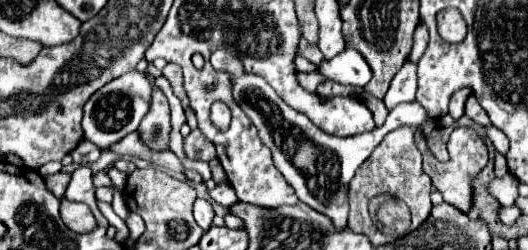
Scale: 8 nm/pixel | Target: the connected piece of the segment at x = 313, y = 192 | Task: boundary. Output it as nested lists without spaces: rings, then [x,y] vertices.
[[[216,50],[212,54],[212,66],[216,70],[228,70],[232,74],[234,82],[234,98],[242,106],[242,110],[248,114],[248,118],[254,122],[254,126],[260,132],[262,142],[272,150],[274,166],[280,170],[280,174],[286,178],[286,182],[296,190],[296,196],[308,204],[310,208],[326,214],[332,218],[334,226],[340,230],[346,226],[348,218],[348,184],[360,164],[374,152],[374,148],[382,142],[382,138],[400,128],[400,126],[412,126],[418,128],[428,116],[426,110],[418,102],[398,104],[386,118],[386,122],[380,128],[374,128],[366,134],[340,138],[322,132],[318,126],[314,126],[304,114],[296,112],[294,108],[286,106],[284,100],[260,78],[254,74],[246,74],[242,70],[242,64],[236,56],[232,56],[226,50]]]

